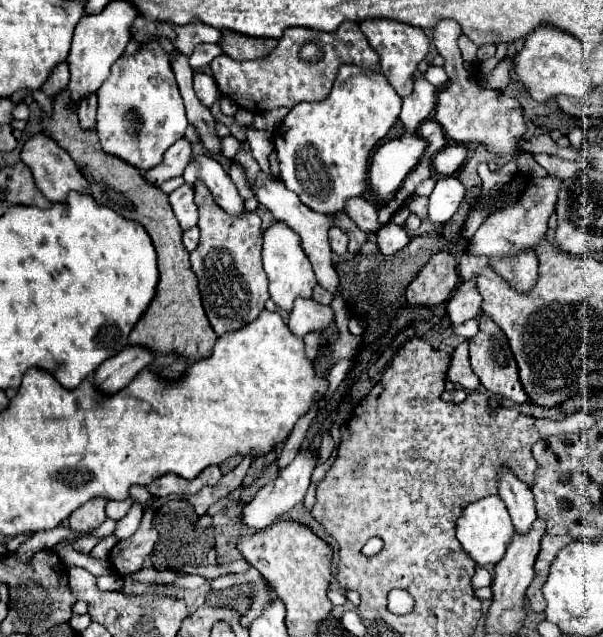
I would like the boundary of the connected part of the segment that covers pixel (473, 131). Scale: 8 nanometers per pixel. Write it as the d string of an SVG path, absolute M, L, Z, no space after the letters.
M449 19L439 21L437 27L433 29L433 35L435 35L435 47L439 55L445 59L445 73L449 78L447 85L437 95L437 109L435 109L435 119L443 127L445 135L459 143L481 143L489 153L497 157L511 155L517 159L517 167L521 173L533 177L545 177L547 171L533 159L533 155L519 149L519 141L527 133L527 125L517 99L511 99L501 91L480 86L475 77L465 71L464 61L457 47L457 37L461 35L461 27L457 25L457 21Z

